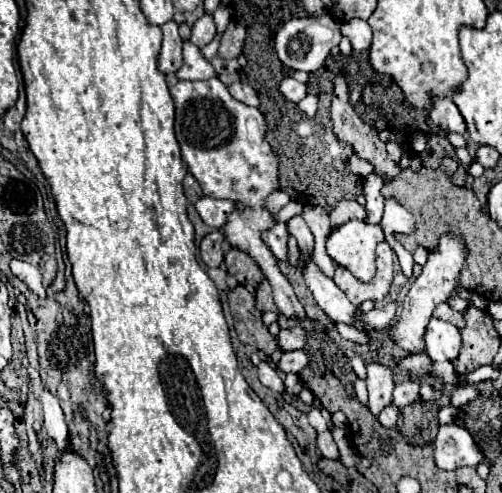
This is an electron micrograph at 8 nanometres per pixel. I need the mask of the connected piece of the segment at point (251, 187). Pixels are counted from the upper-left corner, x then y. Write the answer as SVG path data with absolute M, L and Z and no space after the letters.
M219 79L193 83L177 81L169 91L175 101L175 135L181 147L181 159L187 163L189 173L197 179L207 197L237 203L235 211L223 225L227 243L247 253L261 267L273 287L275 303L281 315L305 317L291 283L281 273L273 251L263 239L263 233L277 223L273 213L265 207L265 199L273 191L281 189L281 181L279 157L265 141L265 119L261 111L233 99L229 89Z

